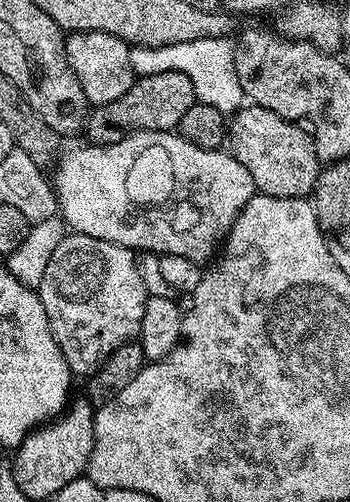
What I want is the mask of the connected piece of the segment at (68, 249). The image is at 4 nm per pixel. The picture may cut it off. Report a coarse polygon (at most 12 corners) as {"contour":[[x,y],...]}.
{"contour":[[67,234],[39,295],[70,373],[138,339],[134,249]]}

